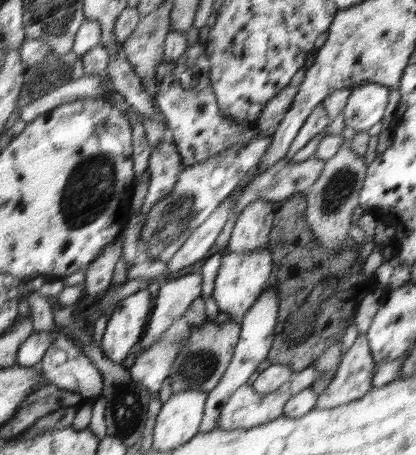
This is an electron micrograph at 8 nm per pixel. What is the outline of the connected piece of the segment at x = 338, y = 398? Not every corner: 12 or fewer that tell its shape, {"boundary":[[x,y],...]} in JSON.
{"boundary":[[365,334],[342,355],[316,409],[373,388],[376,362]]}

